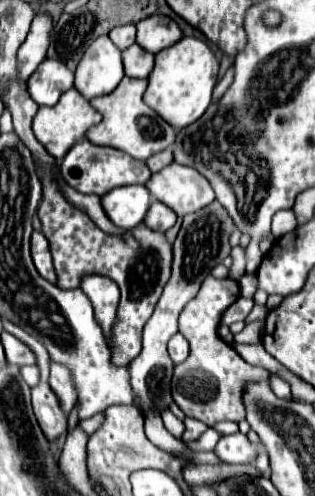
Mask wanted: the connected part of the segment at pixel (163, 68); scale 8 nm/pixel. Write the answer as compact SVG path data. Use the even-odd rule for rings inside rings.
M182 37L174 47L156 55L154 71L148 77L148 89L144 101L172 127L184 129L198 121L210 105L212 89L218 81L218 59L208 43L196 37Z

